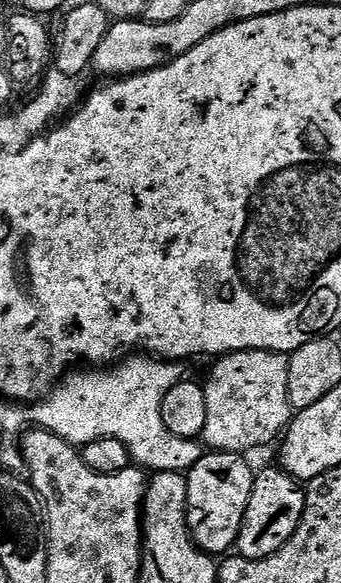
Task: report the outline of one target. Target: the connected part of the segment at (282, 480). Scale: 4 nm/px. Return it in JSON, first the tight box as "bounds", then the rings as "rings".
{"bounds":[235,467,305,561],"rings":[[[279,467],[264,469],[255,474],[252,479],[252,494],[246,507],[246,515],[242,519],[240,534],[235,548],[239,556],[257,561],[274,555],[298,531],[298,523],[304,514],[305,490],[301,482]]]}

